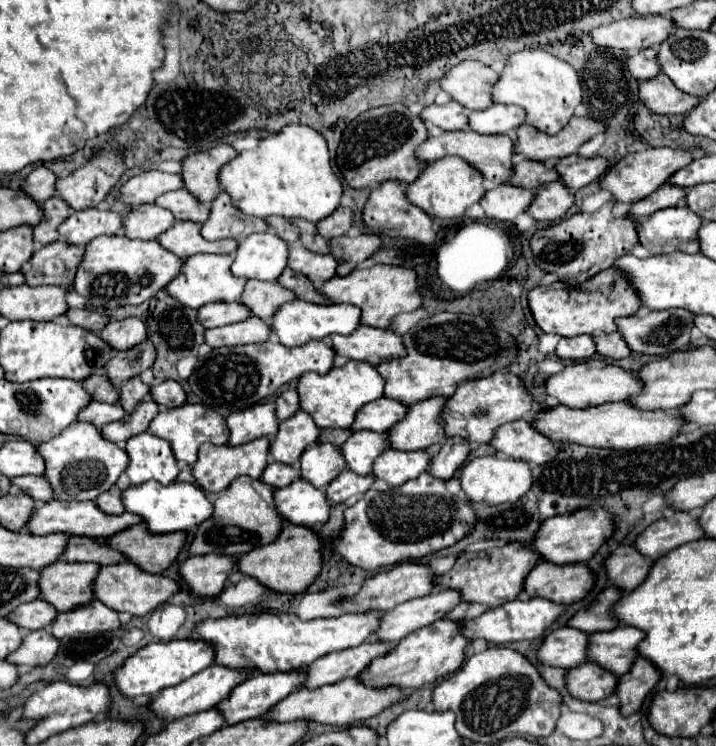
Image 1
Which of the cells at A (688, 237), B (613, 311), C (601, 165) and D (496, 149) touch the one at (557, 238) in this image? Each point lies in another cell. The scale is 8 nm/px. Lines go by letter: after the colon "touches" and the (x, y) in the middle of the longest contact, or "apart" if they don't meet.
A: touches (638, 231)
B: touches (586, 279)
C: apart
D: apart

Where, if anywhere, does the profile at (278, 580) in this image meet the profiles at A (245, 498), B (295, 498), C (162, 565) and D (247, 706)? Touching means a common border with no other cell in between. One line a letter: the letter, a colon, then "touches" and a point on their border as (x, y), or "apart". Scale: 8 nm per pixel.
A: touches (264, 545)
B: touches (298, 524)
C: apart
D: apart

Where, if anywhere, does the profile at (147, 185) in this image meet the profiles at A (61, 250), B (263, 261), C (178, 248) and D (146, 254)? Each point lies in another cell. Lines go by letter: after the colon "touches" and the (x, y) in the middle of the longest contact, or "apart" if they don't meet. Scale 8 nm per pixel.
A: apart
B: apart
C: apart
D: apart

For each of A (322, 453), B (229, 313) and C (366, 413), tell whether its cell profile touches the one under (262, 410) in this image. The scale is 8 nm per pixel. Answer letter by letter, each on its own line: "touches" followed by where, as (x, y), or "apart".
A: apart
B: apart
C: apart

